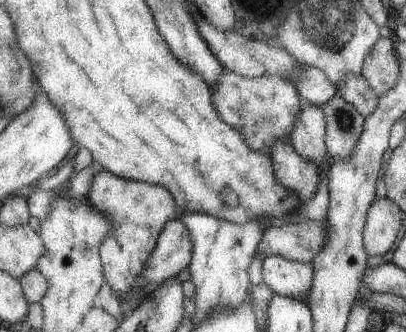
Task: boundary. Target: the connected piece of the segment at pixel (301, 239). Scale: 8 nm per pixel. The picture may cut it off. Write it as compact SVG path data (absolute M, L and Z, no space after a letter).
M326 220L307 221L302 223L273 223L264 230L259 244L256 246L254 258L262 260L265 257L275 255L282 256L290 261L299 261L300 263L312 262L315 253L323 246L326 241Z

